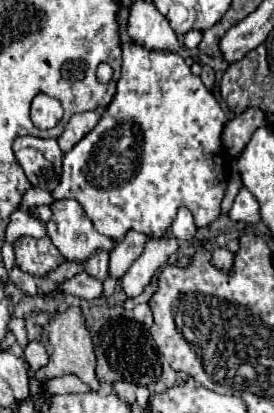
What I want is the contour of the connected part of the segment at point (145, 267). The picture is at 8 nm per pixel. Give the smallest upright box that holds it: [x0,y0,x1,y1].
[120,235,178,297]

